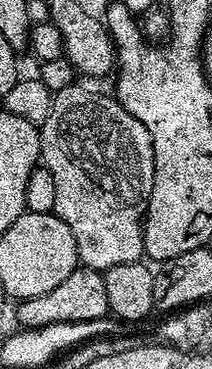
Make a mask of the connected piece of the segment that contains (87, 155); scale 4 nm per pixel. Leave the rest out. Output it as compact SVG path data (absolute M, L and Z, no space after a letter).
M81 84L55 91L49 115L39 125L42 165L54 176L52 213L70 228L79 265L105 272L115 265L139 263L144 253L144 213L154 188L154 148L150 132L115 97L95 94Z

